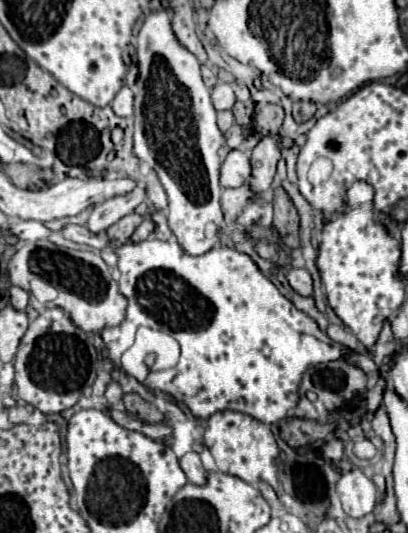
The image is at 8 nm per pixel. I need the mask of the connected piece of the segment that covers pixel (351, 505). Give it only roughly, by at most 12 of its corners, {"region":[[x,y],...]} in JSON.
{"region":[[361,469],[341,473],[335,491],[349,517],[365,517],[377,487]]}

